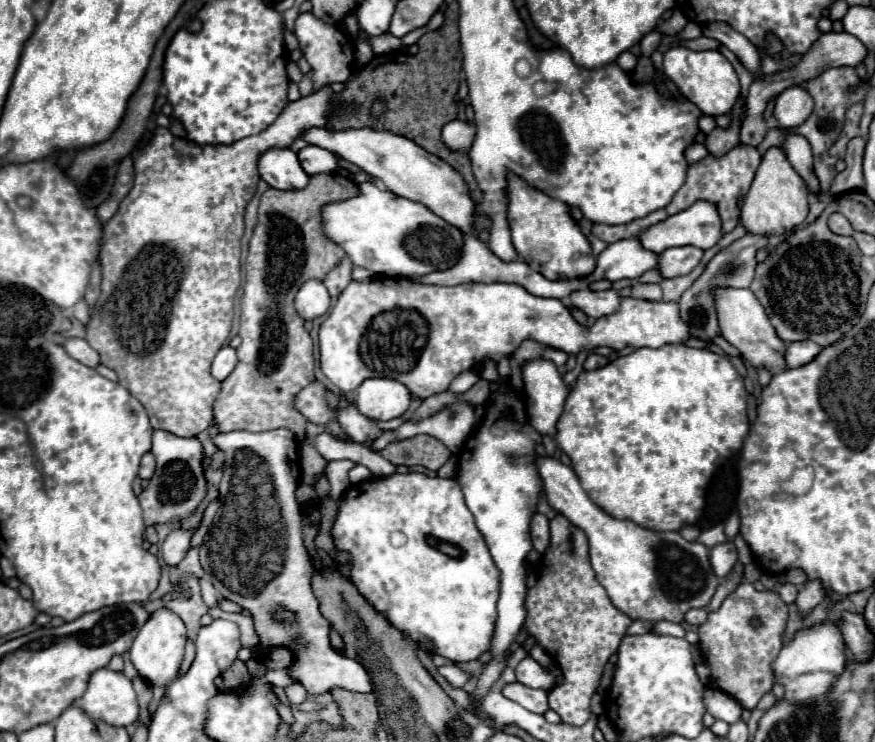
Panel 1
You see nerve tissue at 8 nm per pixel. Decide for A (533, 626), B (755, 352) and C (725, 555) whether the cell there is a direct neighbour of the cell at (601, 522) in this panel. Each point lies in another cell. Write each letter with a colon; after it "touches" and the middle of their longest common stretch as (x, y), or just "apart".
A: touches (592, 566)
B: apart
C: touches (710, 565)

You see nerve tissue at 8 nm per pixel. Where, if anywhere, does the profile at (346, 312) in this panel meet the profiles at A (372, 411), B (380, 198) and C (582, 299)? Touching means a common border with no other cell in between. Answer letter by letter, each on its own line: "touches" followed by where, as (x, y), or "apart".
A: touches (390, 379)
B: touches (392, 276)
C: touches (614, 312)

